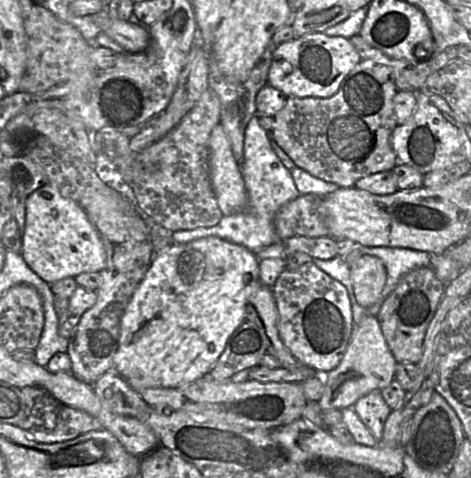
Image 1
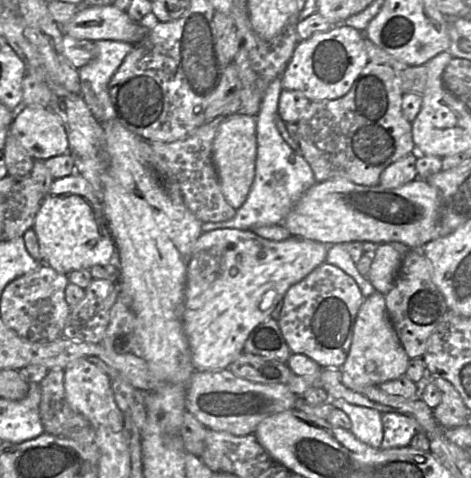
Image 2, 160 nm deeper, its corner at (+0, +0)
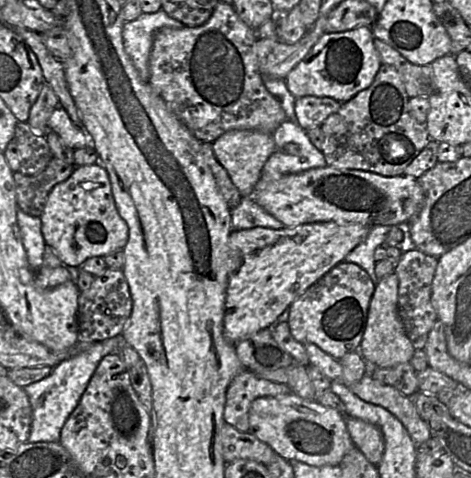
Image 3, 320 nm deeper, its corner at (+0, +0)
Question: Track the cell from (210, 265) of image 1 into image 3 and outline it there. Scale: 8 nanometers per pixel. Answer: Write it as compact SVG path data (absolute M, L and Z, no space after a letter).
M335 222L301 224L282 229L256 227L233 230L229 245L238 252L239 265L231 274L225 299L224 338L232 344L273 327L277 318L308 288L366 239L370 226Z

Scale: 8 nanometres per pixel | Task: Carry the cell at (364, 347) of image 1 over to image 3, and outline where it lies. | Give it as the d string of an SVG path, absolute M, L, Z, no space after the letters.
M391 273L378 281L371 297L366 328L358 352L367 364L381 368L409 362L414 347L408 338L398 313L398 279Z

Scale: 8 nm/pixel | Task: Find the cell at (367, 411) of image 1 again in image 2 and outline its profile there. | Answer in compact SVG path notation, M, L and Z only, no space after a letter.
M385 412L381 415L383 440L381 449L409 447L412 437L422 433L419 423L411 416Z

